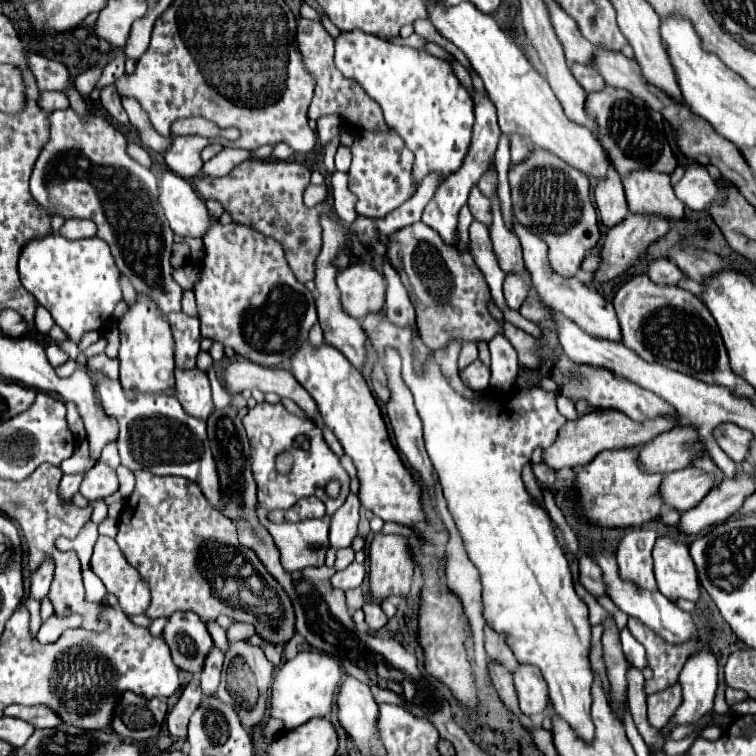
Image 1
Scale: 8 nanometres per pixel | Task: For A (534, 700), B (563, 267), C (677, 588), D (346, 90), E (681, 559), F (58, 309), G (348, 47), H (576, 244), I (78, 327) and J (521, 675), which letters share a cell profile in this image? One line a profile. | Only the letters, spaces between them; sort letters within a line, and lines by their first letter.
A J
B H
C E
D
F I
G

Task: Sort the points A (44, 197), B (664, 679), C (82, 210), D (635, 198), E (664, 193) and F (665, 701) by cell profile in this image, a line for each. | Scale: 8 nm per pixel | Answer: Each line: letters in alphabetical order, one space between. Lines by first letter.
A C
B
D E
F

